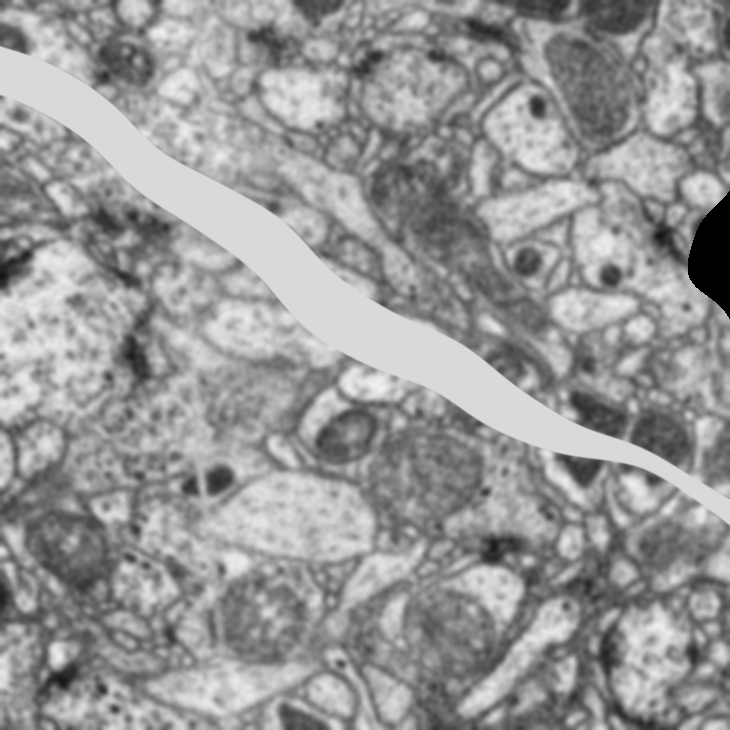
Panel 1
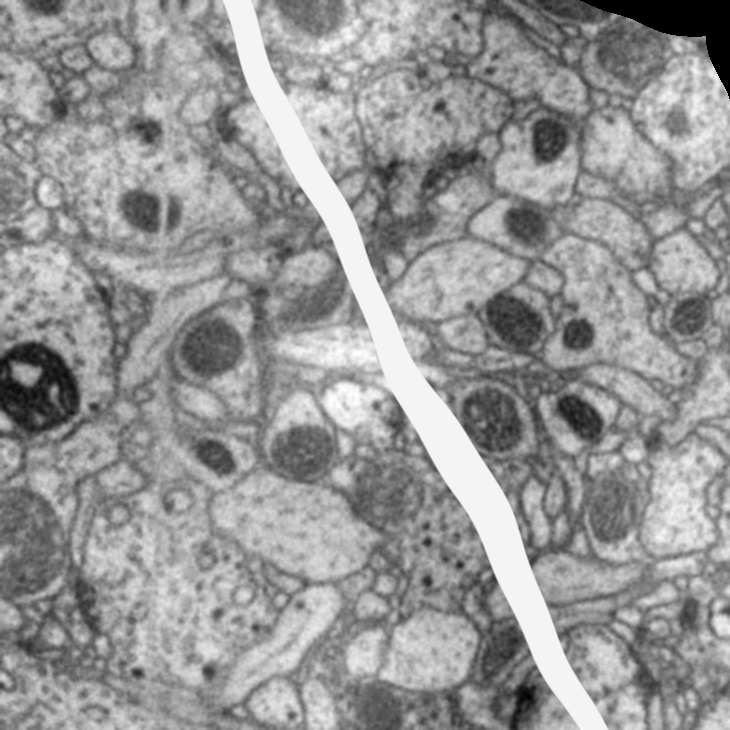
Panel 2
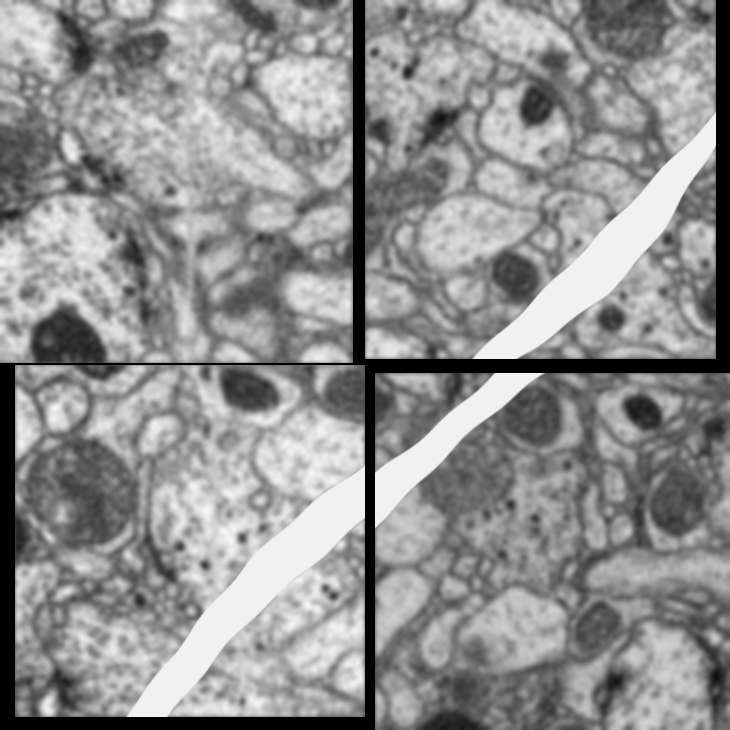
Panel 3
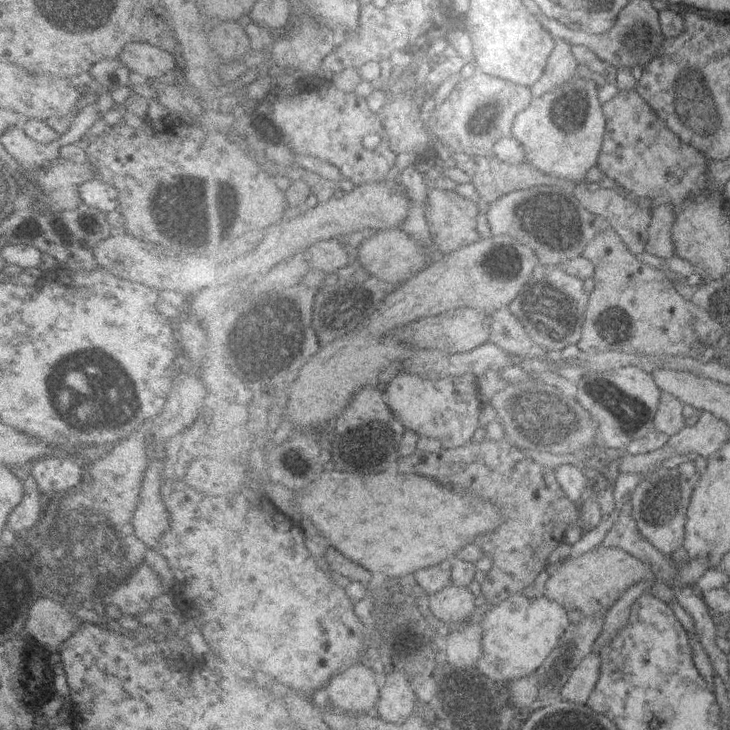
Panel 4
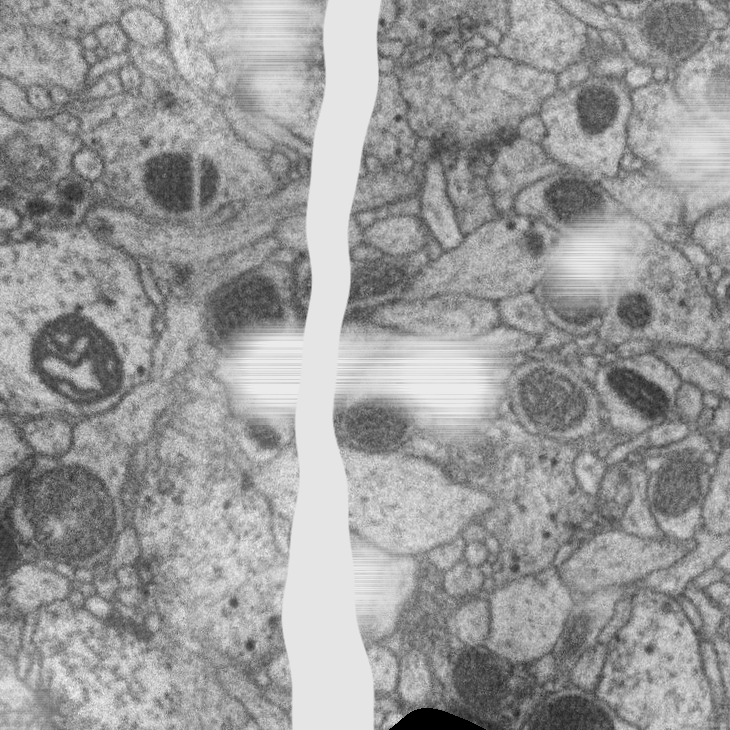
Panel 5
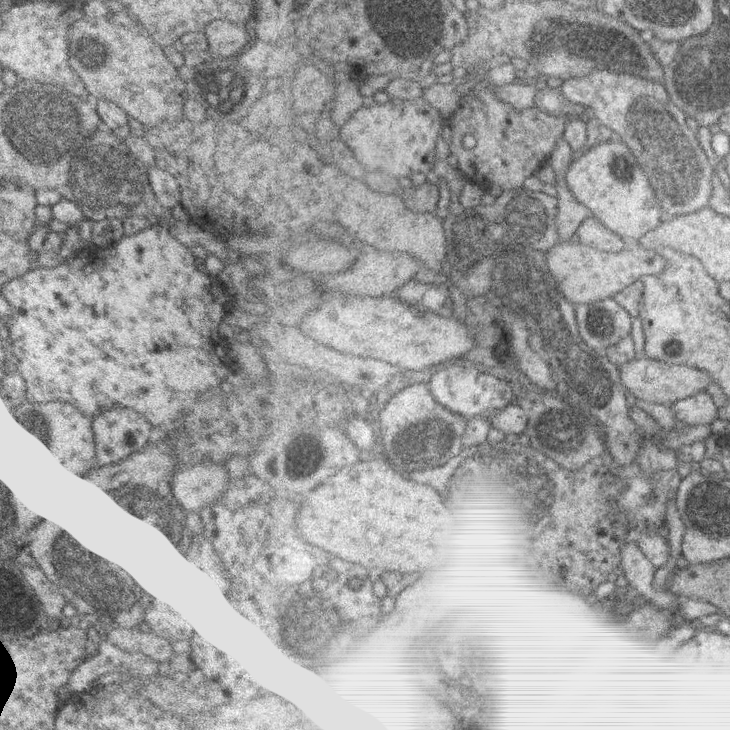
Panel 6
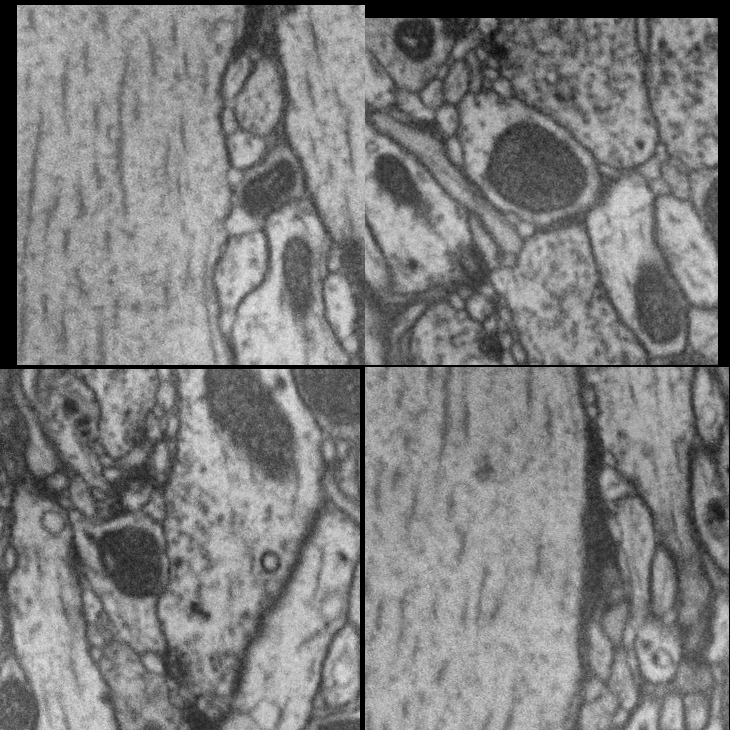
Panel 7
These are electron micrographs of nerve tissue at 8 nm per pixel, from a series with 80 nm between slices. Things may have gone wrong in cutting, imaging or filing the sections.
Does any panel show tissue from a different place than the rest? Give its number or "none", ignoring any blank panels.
7

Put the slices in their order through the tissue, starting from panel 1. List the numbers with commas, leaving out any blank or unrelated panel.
1, 6, 3, 2, 5, 4

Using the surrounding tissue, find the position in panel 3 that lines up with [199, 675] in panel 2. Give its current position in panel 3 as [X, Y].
[288, 645]

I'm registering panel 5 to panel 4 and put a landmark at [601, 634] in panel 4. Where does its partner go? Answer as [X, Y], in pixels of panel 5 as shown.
[610, 622]

